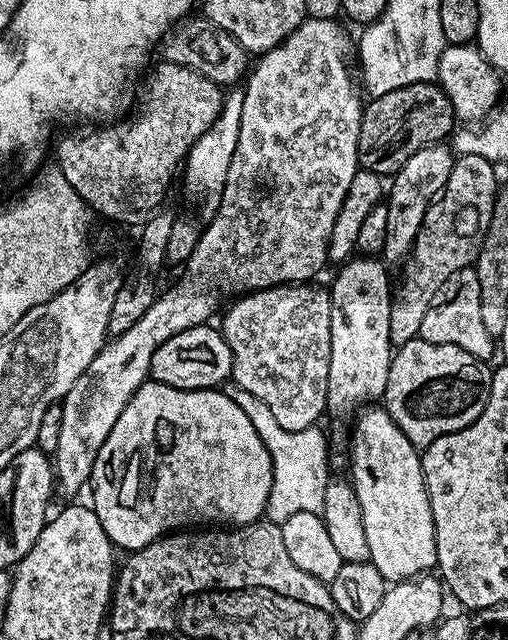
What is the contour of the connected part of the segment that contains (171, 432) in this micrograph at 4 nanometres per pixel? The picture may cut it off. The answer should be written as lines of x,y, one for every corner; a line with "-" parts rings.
146,380
138,390
131,396
129,403
123,408
119,420
115,420
115,428
103,440
103,448
95,456
93,465
93,477
91,479
91,490
93,486
93,499
91,505
93,511
99,516
103,524
103,532
107,532
109,541
114,547
125,549
125,552
142,550
147,544
151,544
157,538
163,538
166,534
180,531
182,528
197,528
202,524
228,524
230,527
246,526
258,521
265,514
265,505
271,492
271,480
273,479
273,465
271,456
267,452
267,444
255,432
255,424
247,420
247,412
235,404
220,389
212,390
180,390
171,388
167,384
159,384
152,380

